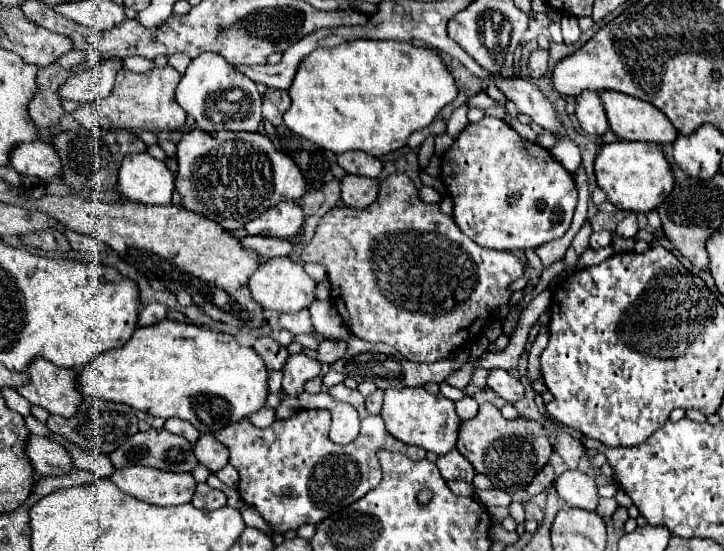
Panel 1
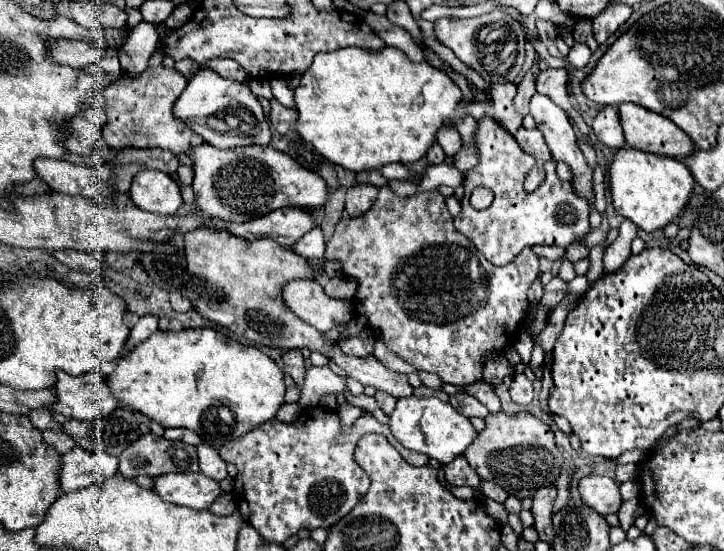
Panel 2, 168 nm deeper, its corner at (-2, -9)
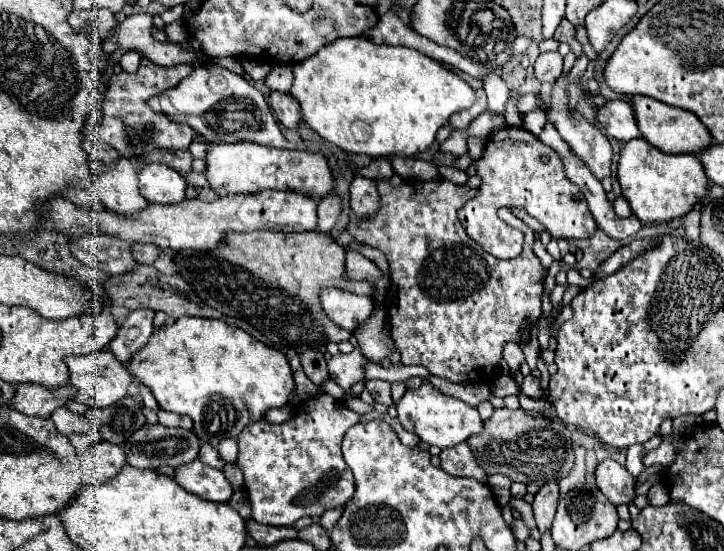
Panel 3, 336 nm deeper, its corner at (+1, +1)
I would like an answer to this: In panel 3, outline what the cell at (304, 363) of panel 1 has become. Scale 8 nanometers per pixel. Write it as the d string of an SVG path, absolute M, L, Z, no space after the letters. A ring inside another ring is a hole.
M355 348L349 354L337 354L327 362L331 380L337 382L345 390L365 380L365 364L367 360L359 348Z

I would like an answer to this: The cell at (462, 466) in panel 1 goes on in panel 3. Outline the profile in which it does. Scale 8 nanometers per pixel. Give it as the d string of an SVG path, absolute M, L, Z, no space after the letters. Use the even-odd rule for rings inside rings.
M467 442L445 448L439 454L439 458L441 458L441 468L451 476L469 476L469 478L477 478L481 482L487 480L483 468L477 466Z

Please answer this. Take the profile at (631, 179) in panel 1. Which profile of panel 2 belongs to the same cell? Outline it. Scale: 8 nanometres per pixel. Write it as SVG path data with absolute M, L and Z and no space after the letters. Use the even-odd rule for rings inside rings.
M620 148L610 164L610 194L612 204L618 214L632 220L638 228L646 232L654 232L664 228L666 224L678 218L678 212L686 206L686 200L692 192L694 178L688 174L690 170L676 158L646 154L634 148Z

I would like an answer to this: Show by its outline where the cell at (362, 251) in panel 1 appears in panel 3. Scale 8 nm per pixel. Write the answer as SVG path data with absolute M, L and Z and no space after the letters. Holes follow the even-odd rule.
M379 180L377 182L377 188L379 188L379 194L381 194L381 210L367 218L367 220L351 220L349 224L349 232L353 234L355 242L359 244L367 244L367 246L373 246L373 248L379 248L387 260L389 260L389 268L391 268L391 302L393 304L399 304L399 312L397 314L389 314L389 320L391 320L391 336L395 340L395 346L399 348L401 352L401 362L403 364L421 364L425 366L431 374L435 376L441 376L449 382L493 382L495 376L497 376L497 366L501 362L501 352L503 352L503 346L507 342L519 342L521 340L521 332L527 324L531 322L537 322L541 318L541 292L543 292L543 282L545 282L545 276L547 276L547 268L543 268L543 264L539 262L539 258L535 256L533 252L533 230L524 223L521 219L517 218L507 207L502 207L498 210L498 216L510 226L520 229L524 236L523 252L513 258L513 260L497 260L493 258L491 254L487 254L479 244L475 244L463 230L459 218L457 218L457 210L471 198L475 198L477 194L477 188L467 188L467 186L457 186L449 180L435 180L435 182L403 182L399 188L393 188L387 180Z

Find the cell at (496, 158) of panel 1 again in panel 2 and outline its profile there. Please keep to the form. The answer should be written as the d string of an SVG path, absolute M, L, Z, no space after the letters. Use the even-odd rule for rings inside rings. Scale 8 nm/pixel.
M480 118L474 146L480 154L478 166L464 174L464 198L462 210L454 218L454 226L496 266L504 266L526 246L562 246L582 240L590 232L588 202L578 196L570 182L562 182L556 176L556 162L544 164L546 180L534 190L524 190L524 180L534 166L534 156L526 154L514 136L492 118ZM476 186L488 186L494 192L494 202L486 210L474 210L468 202Z

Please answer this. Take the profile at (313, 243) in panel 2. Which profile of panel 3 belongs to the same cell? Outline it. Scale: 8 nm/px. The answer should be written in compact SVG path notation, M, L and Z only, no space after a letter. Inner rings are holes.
M331 192L319 200L319 232L329 232L341 214L341 198Z

